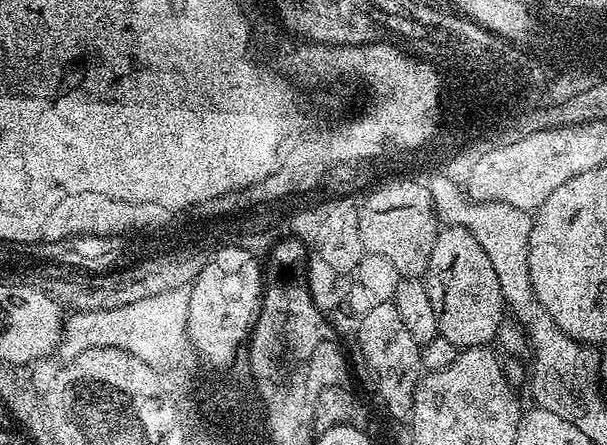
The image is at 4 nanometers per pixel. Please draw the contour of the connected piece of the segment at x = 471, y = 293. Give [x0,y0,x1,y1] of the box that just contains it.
[423,223,507,350]

